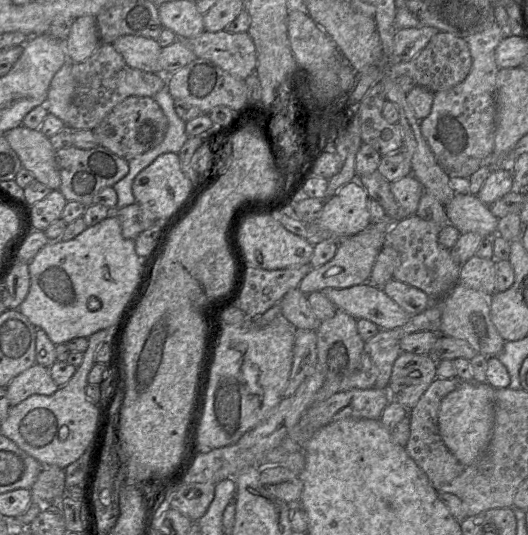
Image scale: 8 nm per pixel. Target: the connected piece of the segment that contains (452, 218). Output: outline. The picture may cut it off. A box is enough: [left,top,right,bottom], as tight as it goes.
[444,193,499,237]

